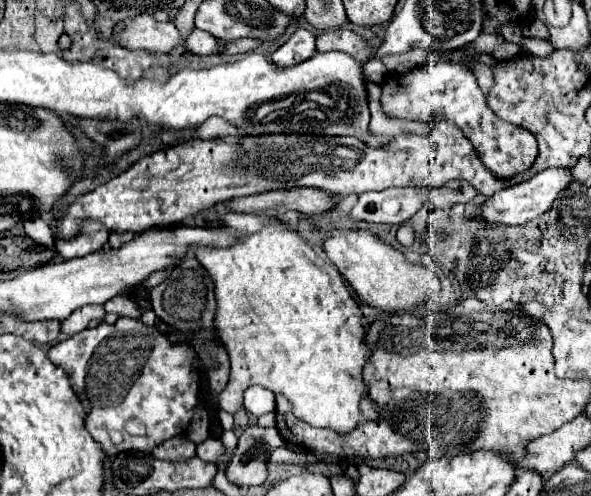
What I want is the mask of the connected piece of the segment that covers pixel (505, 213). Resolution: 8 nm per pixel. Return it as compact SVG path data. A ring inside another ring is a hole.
M547 168L547 170L539 172L537 176L533 176L527 182L521 182L521 184L515 184L515 186L507 186L507 188L495 192L485 204L481 204L479 208L475 208L475 216L473 218L485 220L485 222L509 224L509 226L527 224L529 220L541 216L543 212L547 212L551 208L553 200L559 196L559 192L563 188L567 188L569 178L571 178L571 174L565 168Z

